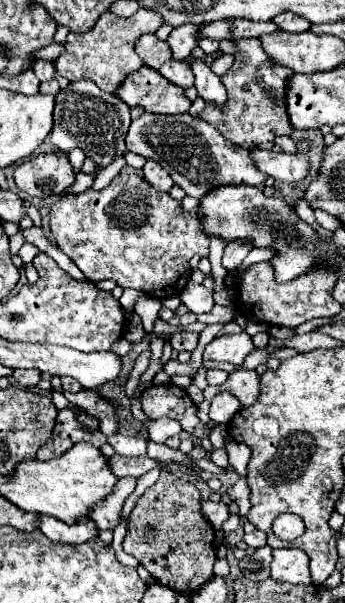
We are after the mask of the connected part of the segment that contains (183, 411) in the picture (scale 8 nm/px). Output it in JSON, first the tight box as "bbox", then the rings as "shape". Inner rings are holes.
{"bbox":[140,384,210,438],"shape":[[[164,384],[164,386],[152,386],[142,392],[140,404],[144,414],[150,420],[168,416],[180,422],[182,430],[192,434],[194,438],[202,438],[210,434],[210,428],[200,422],[196,416],[196,406],[186,394],[186,390],[174,386],[174,384]]]}

